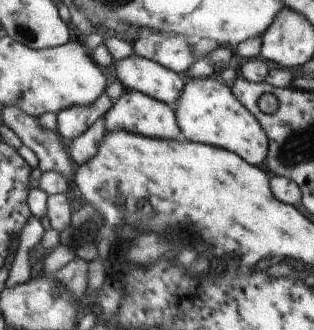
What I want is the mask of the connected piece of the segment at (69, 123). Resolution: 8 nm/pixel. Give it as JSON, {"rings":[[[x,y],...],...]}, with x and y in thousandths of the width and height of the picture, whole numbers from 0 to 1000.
{"rings":[[[334,279],[277,318],[226,318],[178,342],[178,403],[210,430],[252,415],[303,361],[315,361],[354,321]]]}

